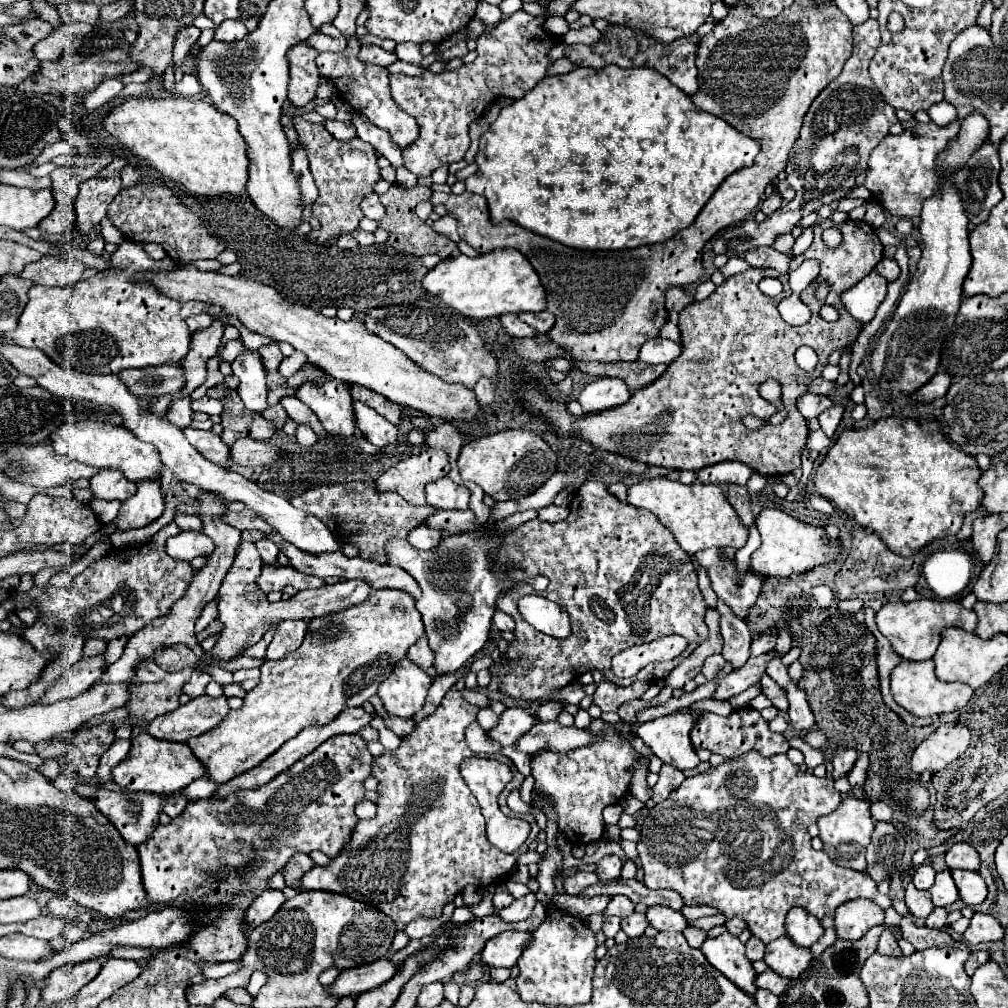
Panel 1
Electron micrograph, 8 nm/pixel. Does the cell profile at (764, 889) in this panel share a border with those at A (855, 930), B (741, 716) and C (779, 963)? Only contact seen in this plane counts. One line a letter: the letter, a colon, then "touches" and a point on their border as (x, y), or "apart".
A: touches (859, 897)
B: touches (756, 752)
C: touches (774, 939)

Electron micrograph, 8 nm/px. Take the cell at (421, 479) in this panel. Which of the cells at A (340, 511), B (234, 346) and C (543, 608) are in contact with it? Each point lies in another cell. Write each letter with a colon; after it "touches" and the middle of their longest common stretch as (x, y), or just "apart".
A: touches (398, 494)
B: apart
C: apart

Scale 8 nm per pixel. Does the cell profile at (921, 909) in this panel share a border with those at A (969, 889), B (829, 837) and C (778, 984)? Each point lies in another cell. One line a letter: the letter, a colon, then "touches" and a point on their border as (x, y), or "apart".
A: apart
B: apart
C: apart

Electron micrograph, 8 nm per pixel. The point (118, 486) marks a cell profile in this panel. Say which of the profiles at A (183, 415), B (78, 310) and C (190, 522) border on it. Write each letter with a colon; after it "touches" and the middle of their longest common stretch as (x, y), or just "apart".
A: apart
B: apart
C: apart

